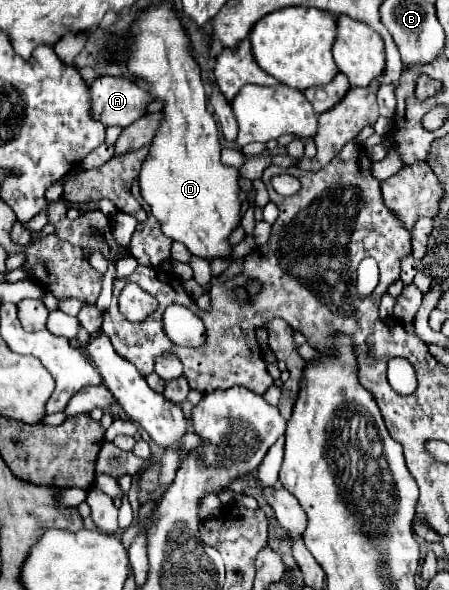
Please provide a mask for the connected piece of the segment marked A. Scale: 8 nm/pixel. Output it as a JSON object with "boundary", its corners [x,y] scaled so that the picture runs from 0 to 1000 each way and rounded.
{"boundary":[[[220,131],[203,141],[207,198],[238,212],[283,215],[301,208],[323,195],[336,171],[336,158],[278,131]]]}

